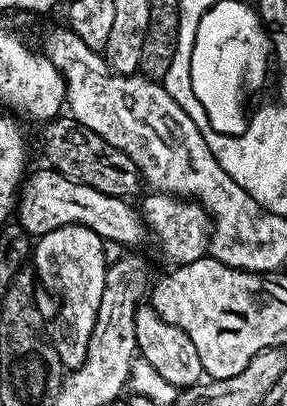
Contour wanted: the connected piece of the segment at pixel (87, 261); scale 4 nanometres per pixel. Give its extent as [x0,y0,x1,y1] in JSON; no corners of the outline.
[32,224,107,369]

